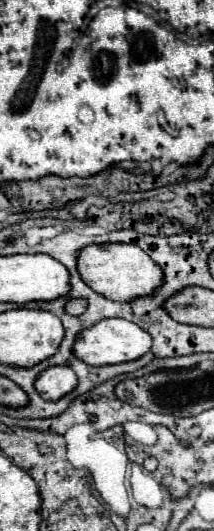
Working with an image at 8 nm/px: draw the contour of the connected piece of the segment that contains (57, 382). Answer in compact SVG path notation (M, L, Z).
M51 366L35 380L35 390L43 400L59 400L77 386L77 376L69 366Z

